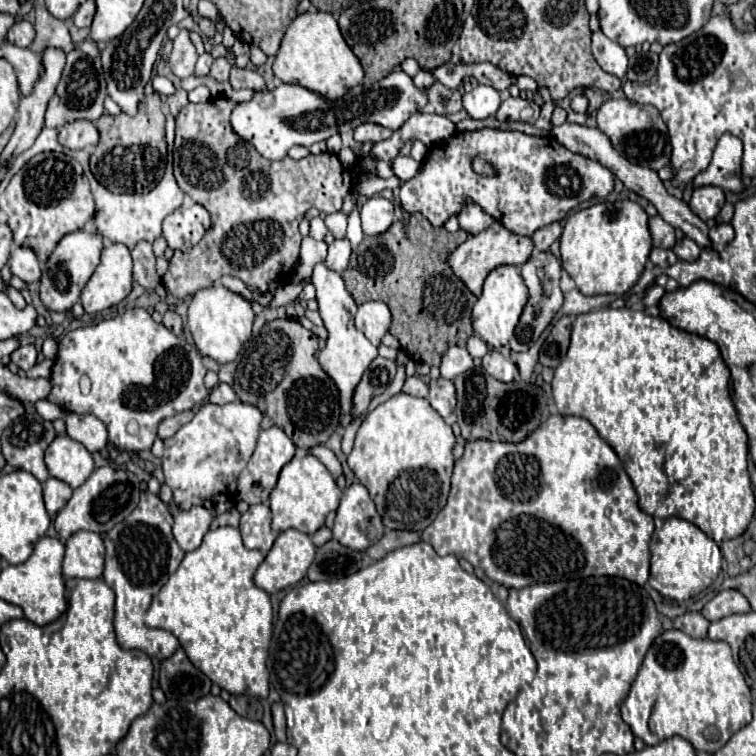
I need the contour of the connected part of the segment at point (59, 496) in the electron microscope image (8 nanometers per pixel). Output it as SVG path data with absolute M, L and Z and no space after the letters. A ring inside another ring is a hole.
M50 476L44 482L44 502L46 502L48 514L54 516L70 500L70 494L72 494L72 488L66 482Z

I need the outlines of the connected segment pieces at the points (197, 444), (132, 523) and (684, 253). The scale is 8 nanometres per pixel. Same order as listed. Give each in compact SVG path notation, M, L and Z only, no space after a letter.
M208 402L196 410L188 424L164 442L162 470L180 510L190 510L192 506L214 510L216 504L228 502L236 494L236 480L256 448L260 422L262 412L256 406L244 402L216 406Z
M144 492L134 512L104 536L104 544L106 544L106 568L102 578L116 594L114 628L118 644L126 650L128 648L142 650L158 660L170 658L174 650L180 646L178 638L168 630L156 630L144 624L144 614L152 598L160 592L162 584L170 578L172 572L176 572L178 564L184 558L184 552L180 550L180 546L172 536L172 514L168 512L168 506L152 492Z
M682 238L674 246L674 254L680 260L684 260L684 262L694 262L700 256L700 246L694 240L690 240L690 238Z

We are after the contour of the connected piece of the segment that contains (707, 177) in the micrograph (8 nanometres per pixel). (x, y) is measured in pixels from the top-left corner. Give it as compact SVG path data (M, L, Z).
M724 134L716 144L710 166L694 178L694 186L710 184L720 186L722 190L728 192L742 192L744 184L740 158L742 158L742 142L732 134Z

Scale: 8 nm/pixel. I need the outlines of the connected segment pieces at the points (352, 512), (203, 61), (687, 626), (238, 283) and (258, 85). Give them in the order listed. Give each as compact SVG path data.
M354 482L344 490L332 532L342 546L358 552L382 538L384 524L364 484Z
M204 52L204 54L198 58L198 62L196 62L196 76L208 76L212 60L214 60L214 58L212 58L208 52Z
M686 612L674 620L674 628L686 632L692 638L706 638L710 622L700 612Z
M222 276L220 282L222 282L228 290L232 290L232 292L236 292L236 294L240 294L242 298L246 298L246 300L252 302L252 294L250 294L250 290L246 288L246 284L244 284L242 280L238 280L238 278L230 278L230 276Z
M233 67L229 82L236 90L251 89L254 91L266 90L266 84L261 75L245 68Z

